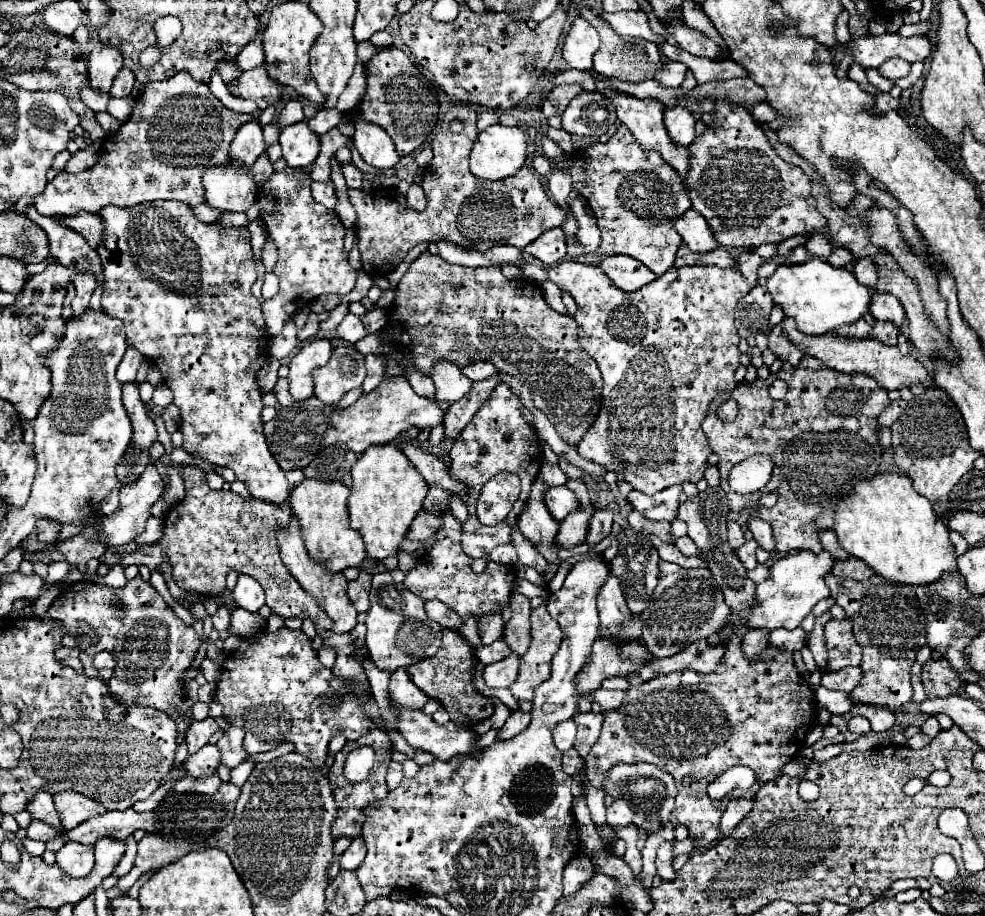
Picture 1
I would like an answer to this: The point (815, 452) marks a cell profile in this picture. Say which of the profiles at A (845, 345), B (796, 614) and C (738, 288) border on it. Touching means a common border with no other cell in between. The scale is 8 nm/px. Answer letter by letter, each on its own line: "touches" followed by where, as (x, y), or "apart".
A: touches (856, 372)
B: touches (805, 550)
C: touches (704, 431)

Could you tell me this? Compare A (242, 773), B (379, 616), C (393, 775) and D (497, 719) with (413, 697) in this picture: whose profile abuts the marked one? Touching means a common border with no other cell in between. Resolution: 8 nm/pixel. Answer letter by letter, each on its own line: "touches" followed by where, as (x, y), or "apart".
A: apart
B: touches (398, 668)
C: apart
D: apart

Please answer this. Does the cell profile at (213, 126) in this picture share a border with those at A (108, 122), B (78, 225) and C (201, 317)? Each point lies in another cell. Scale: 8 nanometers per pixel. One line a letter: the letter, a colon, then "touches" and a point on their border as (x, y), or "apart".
A: touches (116, 130)
B: touches (77, 213)
C: touches (145, 201)

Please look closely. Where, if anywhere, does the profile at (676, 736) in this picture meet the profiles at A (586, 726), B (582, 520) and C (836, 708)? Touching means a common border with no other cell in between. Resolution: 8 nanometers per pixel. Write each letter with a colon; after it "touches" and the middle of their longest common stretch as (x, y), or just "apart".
A: touches (598, 736)
B: apart
C: touches (815, 699)

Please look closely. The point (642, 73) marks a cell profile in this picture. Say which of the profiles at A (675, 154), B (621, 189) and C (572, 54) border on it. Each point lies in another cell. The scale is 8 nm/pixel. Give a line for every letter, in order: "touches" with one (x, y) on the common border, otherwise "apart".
A: touches (599, 72)
B: apart
C: touches (598, 37)

